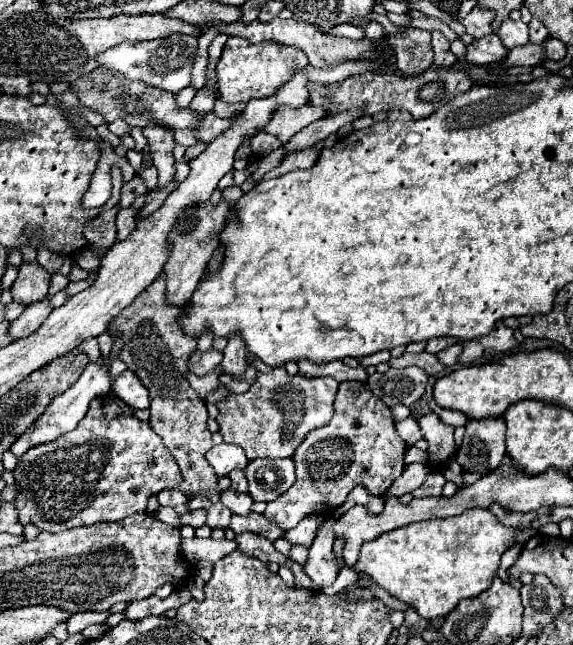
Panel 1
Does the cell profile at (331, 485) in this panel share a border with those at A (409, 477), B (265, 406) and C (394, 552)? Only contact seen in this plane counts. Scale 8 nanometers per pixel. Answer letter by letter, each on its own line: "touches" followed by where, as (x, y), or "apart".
A: touches (394, 480)
B: touches (321, 425)
C: apart

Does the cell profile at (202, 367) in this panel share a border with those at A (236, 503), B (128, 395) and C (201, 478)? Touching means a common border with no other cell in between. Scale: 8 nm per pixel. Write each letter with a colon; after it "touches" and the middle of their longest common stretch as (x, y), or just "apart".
A: apart
B: apart
C: touches (188, 359)

